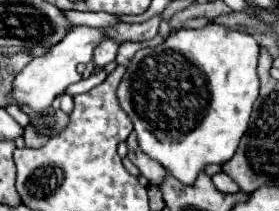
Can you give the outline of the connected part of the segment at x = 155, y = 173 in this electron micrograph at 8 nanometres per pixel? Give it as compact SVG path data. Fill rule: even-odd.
M130 134L130 138L126 140L126 144L128 144L128 158L130 158L130 162L140 170L142 176L148 178L150 184L160 186L162 180L166 178L166 170L164 170L158 162L150 160L150 158L140 150L140 146L138 146L138 142L136 142L136 134Z

